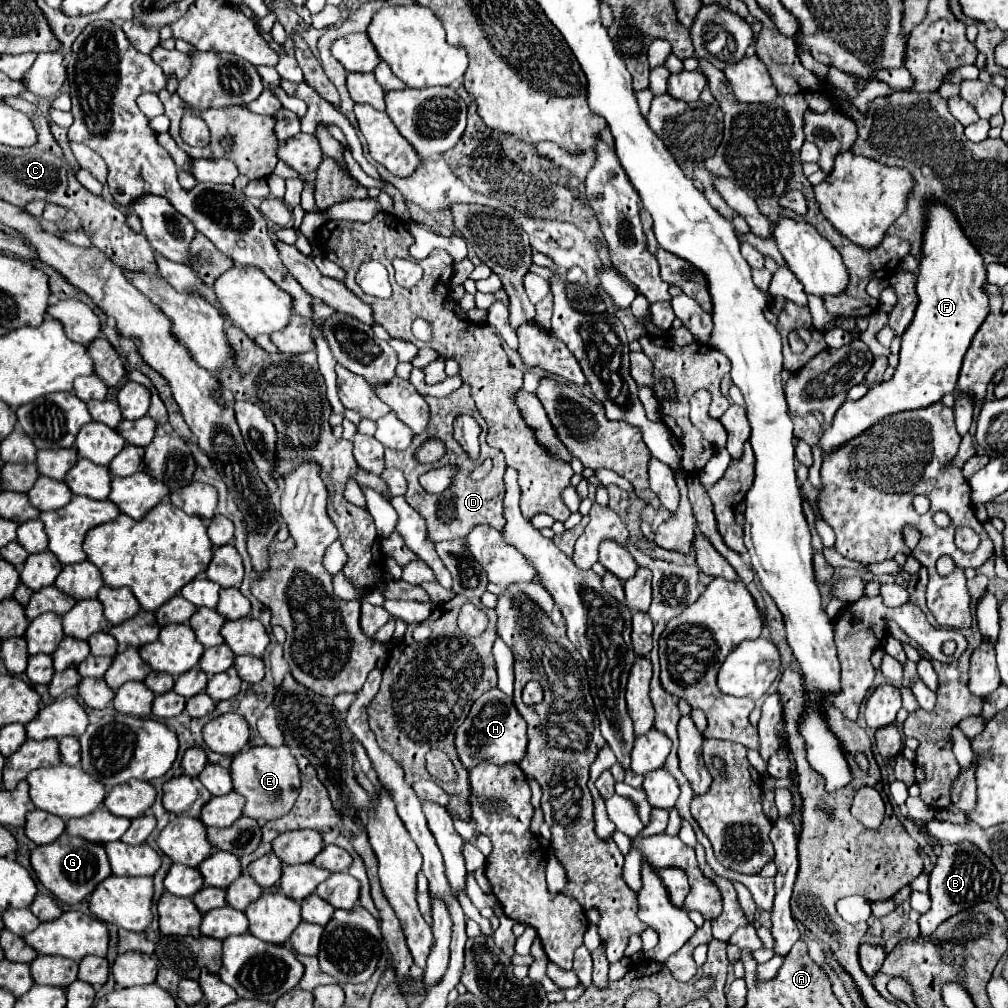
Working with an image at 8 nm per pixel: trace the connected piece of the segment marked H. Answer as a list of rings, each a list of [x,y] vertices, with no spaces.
[[[491,689],[483,693],[473,705],[455,735],[455,747],[459,759],[467,771],[471,767],[487,761],[493,765],[507,765],[507,763],[521,763],[523,755],[527,753],[527,733],[525,733],[525,719],[515,709],[513,701],[503,695],[499,689]]]

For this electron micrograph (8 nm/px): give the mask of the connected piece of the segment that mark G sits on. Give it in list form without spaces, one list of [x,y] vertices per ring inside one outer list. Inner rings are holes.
[[[67,833],[61,835],[59,841],[41,845],[31,853],[31,867],[35,869],[39,881],[63,903],[77,905],[93,893],[97,883],[111,875],[111,865],[107,861],[105,847],[99,843],[91,843],[79,837],[71,837]]]

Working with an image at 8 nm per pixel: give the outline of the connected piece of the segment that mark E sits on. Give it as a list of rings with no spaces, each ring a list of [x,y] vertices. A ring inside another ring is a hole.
[[[257,745],[243,749],[233,757],[231,763],[231,777],[233,777],[233,791],[243,795],[247,799],[243,815],[253,817],[253,819],[277,819],[283,817],[295,803],[299,795],[299,769],[297,761],[291,755],[289,747],[269,747],[269,745]]]

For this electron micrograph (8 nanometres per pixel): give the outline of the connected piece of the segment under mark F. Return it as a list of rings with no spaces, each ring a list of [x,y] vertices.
[[[927,203],[927,219],[923,231],[923,247],[919,259],[917,275],[917,297],[919,305],[911,327],[901,337],[901,353],[895,375],[889,381],[873,385],[865,397],[851,401],[847,399],[843,407],[835,413],[833,423],[825,429],[819,439],[823,453],[835,451],[843,443],[859,437],[867,427],[875,425],[879,419],[901,411],[913,411],[929,407],[941,401],[943,395],[953,393],[961,369],[965,351],[971,345],[973,335],[981,327],[989,311],[989,297],[985,291],[987,271],[983,257],[975,251],[975,245],[963,235],[959,219],[947,203]]]

